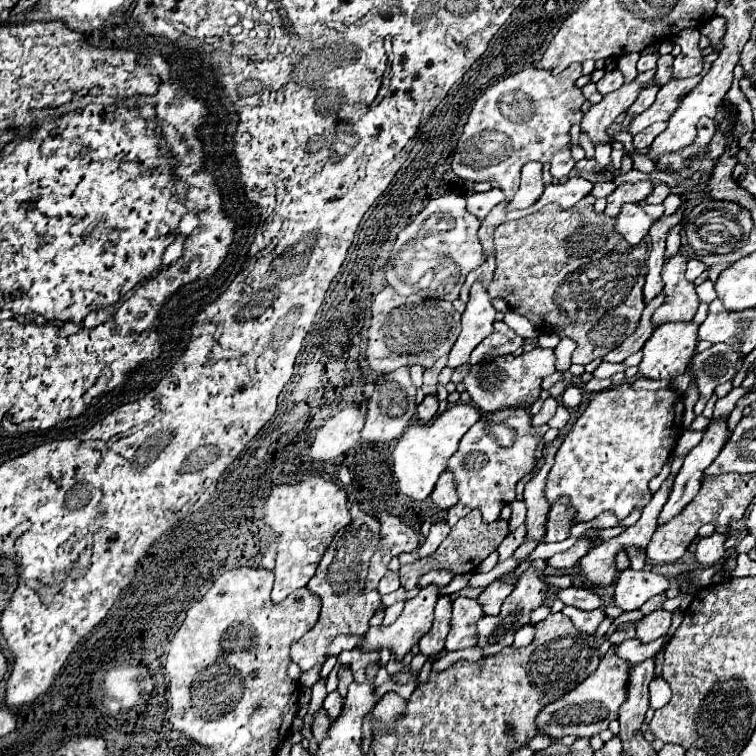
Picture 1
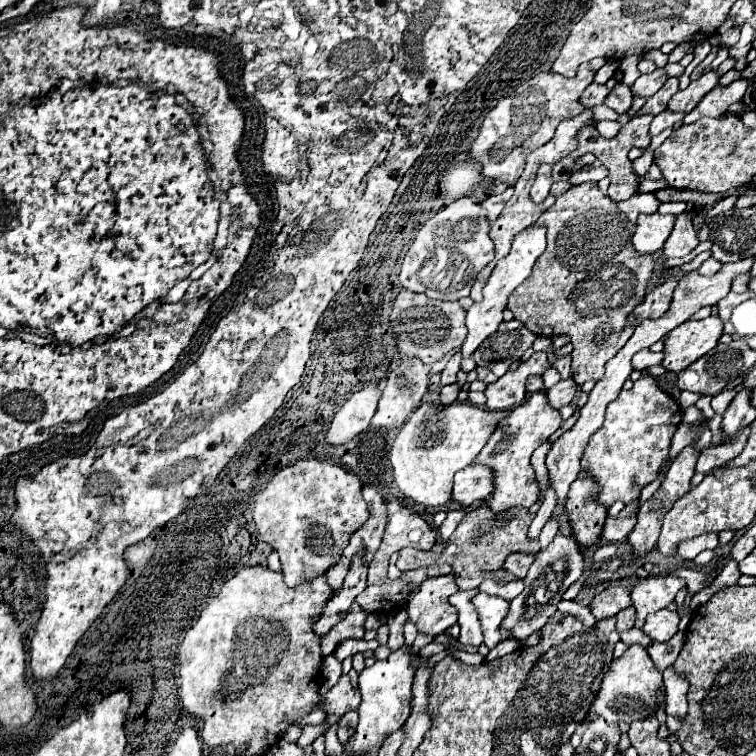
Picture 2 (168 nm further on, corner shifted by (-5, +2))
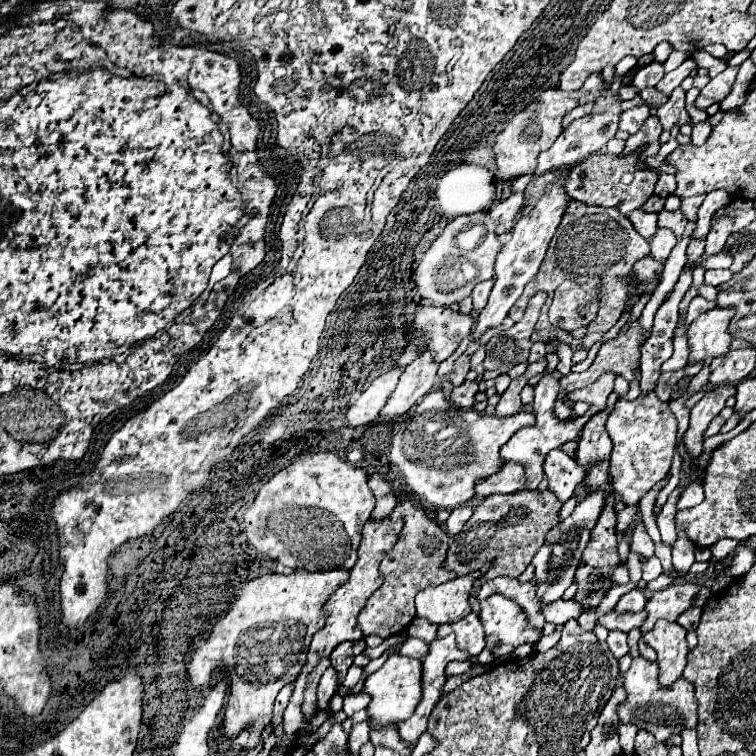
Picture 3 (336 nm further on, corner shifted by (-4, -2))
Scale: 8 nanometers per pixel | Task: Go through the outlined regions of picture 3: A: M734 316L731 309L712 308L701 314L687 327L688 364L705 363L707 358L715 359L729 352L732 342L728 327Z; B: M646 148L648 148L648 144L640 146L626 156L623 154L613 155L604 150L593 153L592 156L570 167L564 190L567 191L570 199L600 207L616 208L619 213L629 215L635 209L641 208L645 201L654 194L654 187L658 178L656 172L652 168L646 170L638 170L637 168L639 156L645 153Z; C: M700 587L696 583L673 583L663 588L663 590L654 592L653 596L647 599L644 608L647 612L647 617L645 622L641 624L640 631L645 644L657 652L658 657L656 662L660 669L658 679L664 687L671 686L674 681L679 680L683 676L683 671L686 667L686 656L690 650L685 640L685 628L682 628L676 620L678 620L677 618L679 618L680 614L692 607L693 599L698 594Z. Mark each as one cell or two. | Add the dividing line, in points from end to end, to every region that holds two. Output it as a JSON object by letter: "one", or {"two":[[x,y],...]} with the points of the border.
{"A":"one","B":"one","C":{"two":[[676,621],[660,618],[651,629],[642,634]]}}

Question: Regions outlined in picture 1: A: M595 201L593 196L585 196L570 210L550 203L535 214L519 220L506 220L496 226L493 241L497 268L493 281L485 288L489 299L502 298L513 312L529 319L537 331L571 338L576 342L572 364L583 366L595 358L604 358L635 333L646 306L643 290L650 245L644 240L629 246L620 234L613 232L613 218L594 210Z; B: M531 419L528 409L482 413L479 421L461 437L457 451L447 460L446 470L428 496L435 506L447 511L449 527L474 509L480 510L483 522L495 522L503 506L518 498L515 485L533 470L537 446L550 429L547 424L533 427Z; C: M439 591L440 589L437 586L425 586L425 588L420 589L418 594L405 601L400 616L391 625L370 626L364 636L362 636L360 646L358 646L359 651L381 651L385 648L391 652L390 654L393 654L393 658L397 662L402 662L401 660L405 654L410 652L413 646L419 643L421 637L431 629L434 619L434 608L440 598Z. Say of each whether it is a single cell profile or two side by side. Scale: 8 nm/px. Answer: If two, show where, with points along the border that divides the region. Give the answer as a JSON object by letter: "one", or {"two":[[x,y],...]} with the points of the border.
{"A":"one","B":{"two":[[446,468],[452,476],[457,497],[455,503],[446,510]]},"C":"one"}

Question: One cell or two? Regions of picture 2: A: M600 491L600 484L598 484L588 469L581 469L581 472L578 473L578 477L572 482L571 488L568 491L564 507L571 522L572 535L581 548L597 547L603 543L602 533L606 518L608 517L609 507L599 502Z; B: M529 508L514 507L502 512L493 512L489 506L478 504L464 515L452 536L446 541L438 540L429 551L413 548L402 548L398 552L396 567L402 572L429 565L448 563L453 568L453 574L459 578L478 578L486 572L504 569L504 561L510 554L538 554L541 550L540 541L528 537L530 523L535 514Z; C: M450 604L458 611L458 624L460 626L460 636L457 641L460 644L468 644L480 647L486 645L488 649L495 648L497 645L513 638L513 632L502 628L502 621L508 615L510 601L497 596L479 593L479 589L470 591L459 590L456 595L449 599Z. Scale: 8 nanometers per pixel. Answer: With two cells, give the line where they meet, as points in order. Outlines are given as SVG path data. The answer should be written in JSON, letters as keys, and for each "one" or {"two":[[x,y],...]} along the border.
{"A":"one","B":"one","C":{"two":[[479,593],[471,600],[471,603],[477,612],[483,643]]}}

